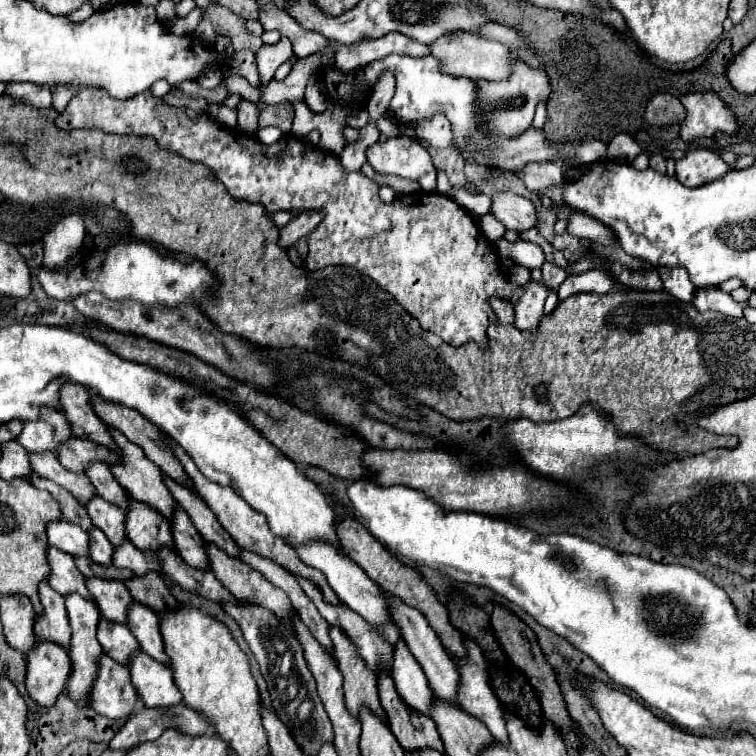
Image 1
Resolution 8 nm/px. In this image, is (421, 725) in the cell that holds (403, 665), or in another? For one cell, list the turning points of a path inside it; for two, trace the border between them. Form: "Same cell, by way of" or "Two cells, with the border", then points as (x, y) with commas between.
Two cells, with the border (390, 671), (395, 688), (401, 694), (402, 699), (410, 707), (429, 716)

